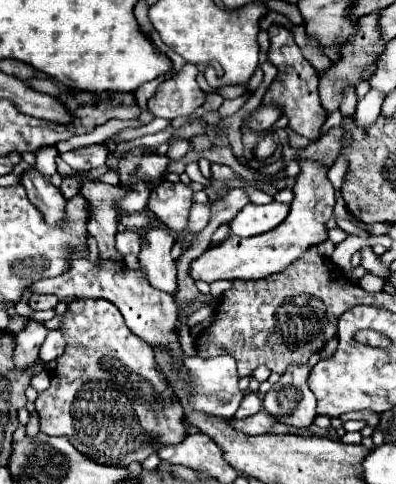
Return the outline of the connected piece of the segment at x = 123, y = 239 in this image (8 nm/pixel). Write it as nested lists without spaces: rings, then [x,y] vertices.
[[[133,229],[119,231],[117,233],[117,251],[123,255],[127,255],[127,253],[137,255],[141,251],[141,231],[133,231]]]

